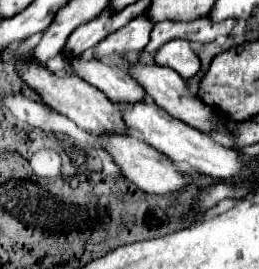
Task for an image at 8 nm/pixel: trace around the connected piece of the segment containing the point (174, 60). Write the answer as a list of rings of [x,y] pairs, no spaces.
[[[169,40],[167,44],[163,44],[159,48],[159,52],[155,54],[155,62],[159,66],[173,68],[185,80],[195,76],[201,66],[199,58],[195,56],[195,52],[191,50],[187,40]]]

